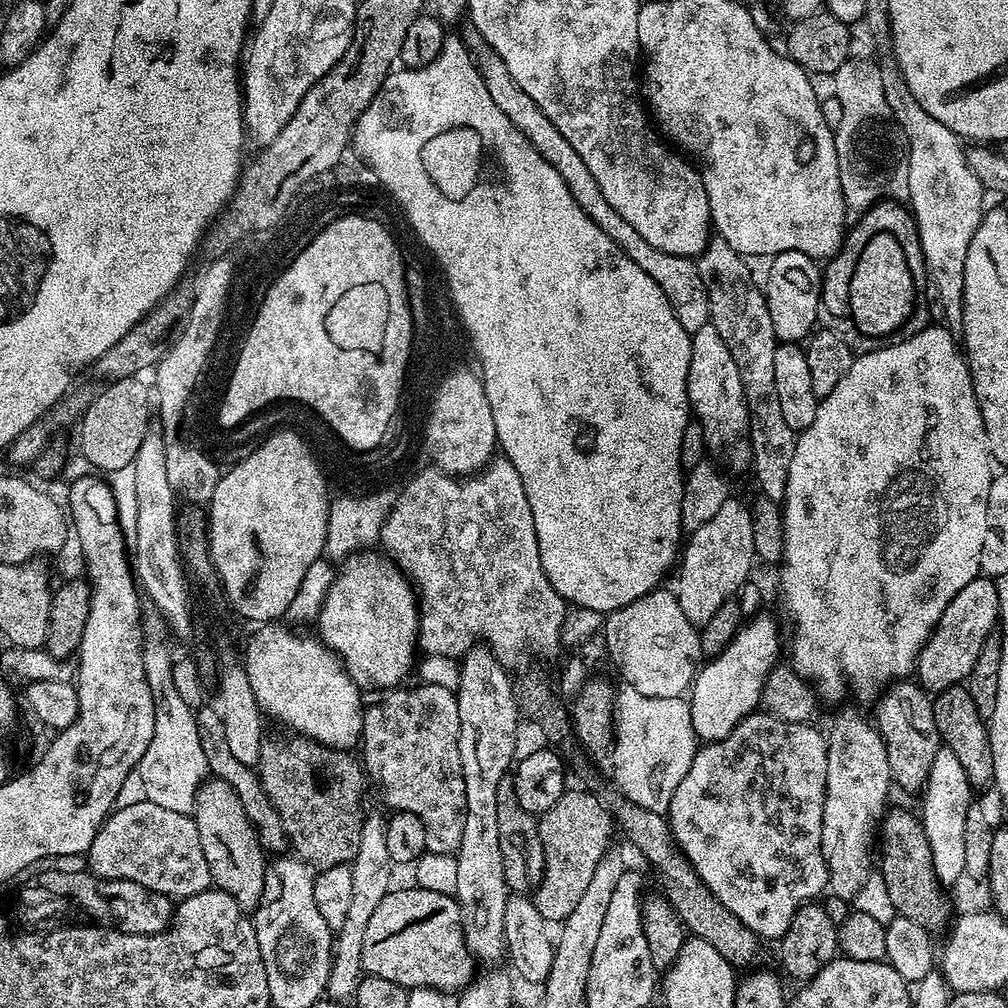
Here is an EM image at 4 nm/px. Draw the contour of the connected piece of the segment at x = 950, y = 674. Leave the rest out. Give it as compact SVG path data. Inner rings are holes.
M983 574L975 576L942 610L942 618L934 626L930 638L922 646L920 657L916 660L915 679L921 688L929 694L937 694L949 690L950 687L963 685L967 681L970 670L974 670L974 662L982 650L982 642L991 632L997 631L1000 618L998 606L998 590L996 580Z

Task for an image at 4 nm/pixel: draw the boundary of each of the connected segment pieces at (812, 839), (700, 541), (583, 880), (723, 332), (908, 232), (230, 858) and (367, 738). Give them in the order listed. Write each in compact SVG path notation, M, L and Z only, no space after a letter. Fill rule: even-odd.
M767 710L752 712L745 720L737 724L734 731L726 738L713 740L697 747L696 757L690 762L690 770L686 770L686 778L678 782L678 790L674 790L674 798L670 798L670 806L666 813L668 828L680 845L684 857L692 864L710 894L726 906L761 941L778 942L786 934L790 922L798 909L809 902L815 901L828 887L828 870L822 852L822 818L824 791L826 790L827 743L825 733L811 728L811 723L795 724L782 718L772 716Z
M730 498L724 503L722 510L718 510L718 514L714 514L714 518L710 518L710 522L702 522L702 526L698 526L698 530L691 532L683 545L682 555L678 560L680 581L676 586L674 585L674 593L686 618L697 626L703 626L706 622L710 622L710 618L714 618L714 614L722 606L722 602L733 599L740 589L749 583L748 575L752 572L752 563L755 560L756 524L752 521L752 512L742 501Z
M566 790L550 810L539 813L539 832L545 854L544 876L531 897L538 913L547 922L562 922L574 910L574 905L590 886L590 878L602 858L609 855L614 836L612 814L602 802L598 802L595 791L572 792Z
M719 238L709 239L707 246L700 252L699 256L695 257L696 265L698 266L698 274L702 278L702 286L706 286L706 294L710 302L710 322L714 326L714 330L718 330L719 336L722 337L722 342L726 342L727 348L730 350L730 355L734 358L734 363L738 365L738 378L742 378L742 390L746 398L746 406L748 407L748 442L752 446L752 462L750 472L756 475L756 484L764 491L764 496L768 500L783 501L784 491L786 490L786 478L790 478L790 458L794 458L794 446L798 433L795 432L786 424L785 417L782 415L781 403L778 402L777 387L774 384L774 352L778 345L776 335L774 334L774 322L770 322L770 310L768 303L764 297L761 285L756 284L756 280L752 277L752 272L748 269L749 261L745 257L740 256L734 250L734 246L730 246L730 242Z
M883 199L872 204L864 212L855 217L856 225L849 227L844 233L844 241L834 255L827 257L820 273L820 306L830 310L830 314L848 316L848 303L850 302L850 278L854 278L854 266L856 256L862 254L862 249L866 247L866 242L874 238L874 234L891 232L894 238L904 247L904 252L908 255L909 261L923 261L922 242L918 238L918 226L912 217L911 207L905 206L901 201ZM828 264L828 265L827 265Z
M205 779L197 790L194 819L202 853L206 856L212 875L212 884L221 892L230 894L230 898L234 898L240 908L256 909L264 893L266 852L260 846L255 826L243 810L238 794L222 780Z
M420 684L417 688L404 688L397 686L385 691L384 696L377 704L369 703L364 710L364 721L362 722L362 734L360 735L359 751L364 751L362 755L362 767L369 777L376 779L376 784L380 787L380 792L384 795L384 800L389 804L392 812L409 812L418 814L422 818L422 826L426 826L426 846L429 852L455 853L462 838L462 822L466 822L466 782L462 774L462 758L458 754L458 702L456 693L451 687L444 684Z

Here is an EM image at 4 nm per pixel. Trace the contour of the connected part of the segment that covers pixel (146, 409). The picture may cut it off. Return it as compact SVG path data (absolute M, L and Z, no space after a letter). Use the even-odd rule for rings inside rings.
M123 376L120 380L105 383L105 388L89 402L80 420L78 452L97 473L111 474L131 468L138 446L142 446L142 438L146 438L150 430L148 419L154 416L154 400L149 385L147 388L140 380L143 379Z

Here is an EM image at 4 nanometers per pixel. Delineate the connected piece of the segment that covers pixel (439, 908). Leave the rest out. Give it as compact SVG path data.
M415 886L398 888L388 891L386 898L378 902L370 923L366 925L366 935L362 937L364 972L369 976L390 978L390 982L398 982L409 990L436 988L445 994L456 994L467 988L474 979L474 957L464 944L464 925L460 918L460 903L456 897Z

